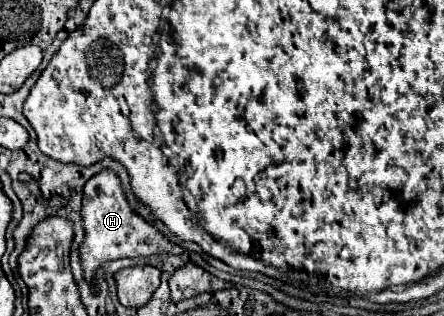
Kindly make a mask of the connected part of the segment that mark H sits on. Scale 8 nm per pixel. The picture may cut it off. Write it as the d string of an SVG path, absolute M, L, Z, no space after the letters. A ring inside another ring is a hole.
M112 169L94 175L84 185L82 219L84 219L86 239L80 247L80 257L82 257L82 267L86 271L86 279L92 279L94 271L100 265L114 261L118 257L150 257L150 255L180 251L180 245L170 243L164 233L160 233L152 223L144 221L138 213L134 213L134 209L126 201L120 179Z

